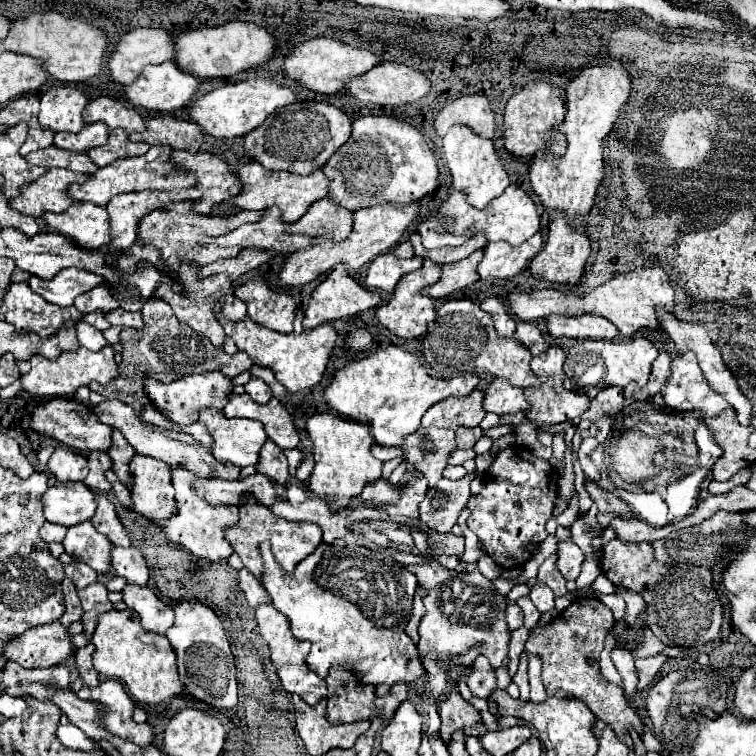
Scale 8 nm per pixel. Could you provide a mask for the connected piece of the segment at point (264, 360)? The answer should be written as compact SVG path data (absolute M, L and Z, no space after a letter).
M220 316L220 324L226 336L230 336L236 342L238 350L246 352L256 366L270 368L276 380L284 384L288 392L300 392L300 390L312 388L322 380L326 364L336 348L336 338L338 338L338 332L332 324L320 324L318 328L302 334L294 334L294 332L278 334L274 330L266 330L260 324L254 324L250 318L244 322L230 322Z

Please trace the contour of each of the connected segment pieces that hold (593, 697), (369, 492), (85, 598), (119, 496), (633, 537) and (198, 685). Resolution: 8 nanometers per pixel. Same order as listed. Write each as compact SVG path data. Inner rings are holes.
M578 596L548 626L530 632L530 638L526 642L526 654L538 654L538 658L542 660L542 678L548 696L582 700L598 720L606 722L616 732L616 736L624 740L628 738L630 730L636 730L638 736L642 736L644 728L640 716L628 706L622 688L618 684L608 682L600 674L598 658L604 648L604 638L612 630L612 626L612 612L598 598Z
M378 480L374 484L368 484L360 498L362 498L364 506L378 508L378 506L384 506L384 504L396 504L400 496L402 496L402 490L392 488L386 480Z
M94 582L94 584L86 586L84 590L78 592L78 596L80 596L82 608L84 608L84 614L80 618L82 624L84 624L84 636L90 640L92 638L92 632L96 628L98 614L112 610L112 602L108 600L106 586L100 584L100 582Z
M108 472L106 474L108 476L108 482L112 484L112 494L116 496L116 500L122 504L122 506L126 506L126 508L130 508L132 506L132 498L130 498L130 490L116 478L116 474L114 472Z
M612 518L608 528L616 532L616 538L622 542L654 542L660 538L666 538L670 532L678 530L676 524L668 524L664 528L654 528L650 524L642 524L636 518Z
M180 602L174 608L174 626L166 632L178 664L178 676L186 692L216 710L232 710L238 704L236 658L222 628L222 620L200 602Z

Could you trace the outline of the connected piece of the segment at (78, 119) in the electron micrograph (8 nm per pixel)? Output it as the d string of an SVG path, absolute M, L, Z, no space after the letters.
M54 86L42 96L38 122L44 130L70 132L76 134L82 130L82 110L88 104L84 92L74 86Z

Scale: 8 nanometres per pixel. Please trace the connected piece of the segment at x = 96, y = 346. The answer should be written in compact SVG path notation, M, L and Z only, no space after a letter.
M86 322L76 324L76 338L78 338L78 344L88 350L100 350L102 346L108 344L106 338L102 336L102 332Z

